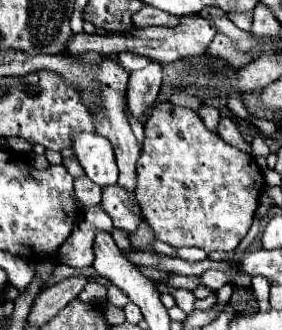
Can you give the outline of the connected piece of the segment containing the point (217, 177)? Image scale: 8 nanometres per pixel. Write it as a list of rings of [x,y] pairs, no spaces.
[[[159,103],[145,121],[143,151],[137,161],[137,203],[155,237],[173,247],[233,251],[247,235],[265,187],[251,155],[229,147],[191,109]]]

